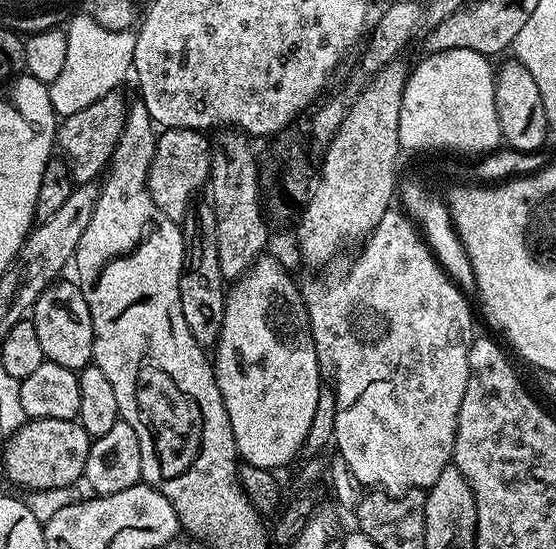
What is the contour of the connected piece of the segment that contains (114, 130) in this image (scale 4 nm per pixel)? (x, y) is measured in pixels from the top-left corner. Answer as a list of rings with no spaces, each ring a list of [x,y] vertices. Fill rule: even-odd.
[[[122,90],[105,93],[101,101],[93,101],[93,105],[81,109],[81,113],[68,115],[58,124],[57,147],[60,152],[63,150],[62,158],[76,184],[96,182],[106,172],[121,129],[125,127],[128,100],[123,99],[123,94]]]

